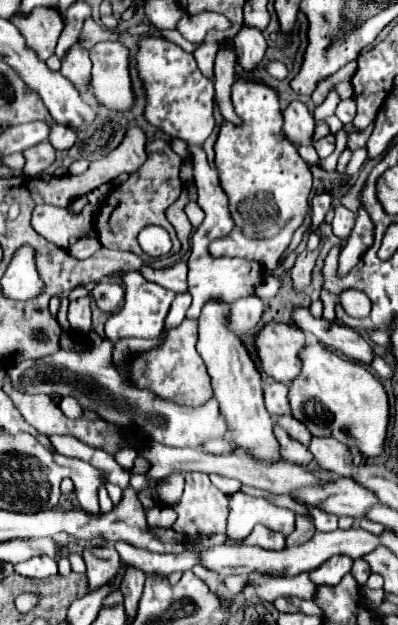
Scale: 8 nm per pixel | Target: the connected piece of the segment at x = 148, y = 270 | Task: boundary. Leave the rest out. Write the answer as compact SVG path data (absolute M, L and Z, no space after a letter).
M182 259L178 263L174 263L172 267L166 267L166 269L152 269L152 267L142 267L140 273L150 279L150 281L156 281L158 285L174 291L174 293L186 293L188 291L188 283L186 283L186 273L188 273L188 261Z

